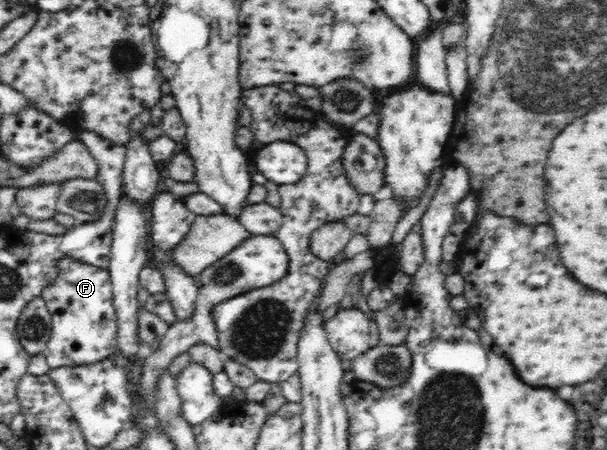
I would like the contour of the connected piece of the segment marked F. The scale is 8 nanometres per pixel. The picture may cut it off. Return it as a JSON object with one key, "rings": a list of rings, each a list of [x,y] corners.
{"rings":[[[72,257],[58,259],[58,272],[41,292],[51,314],[51,336],[42,355],[50,369],[95,364],[118,351],[118,326],[109,270],[81,263]]]}

